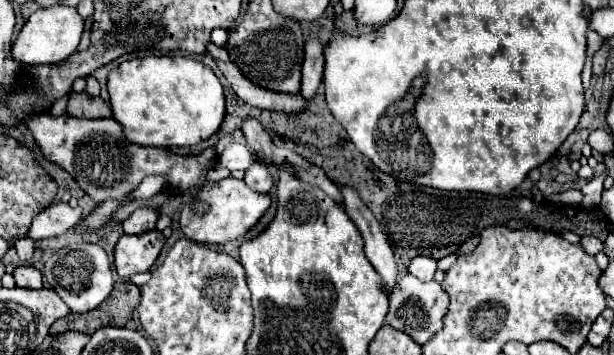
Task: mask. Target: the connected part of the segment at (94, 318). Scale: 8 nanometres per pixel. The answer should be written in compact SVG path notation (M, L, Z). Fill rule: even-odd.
M122 280L114 284L112 294L104 300L104 306L88 312L88 314L68 314L52 324L50 334L60 334L66 330L78 330L84 334L92 334L96 328L104 326L126 326L132 318L134 308L140 304L140 288L130 280Z

